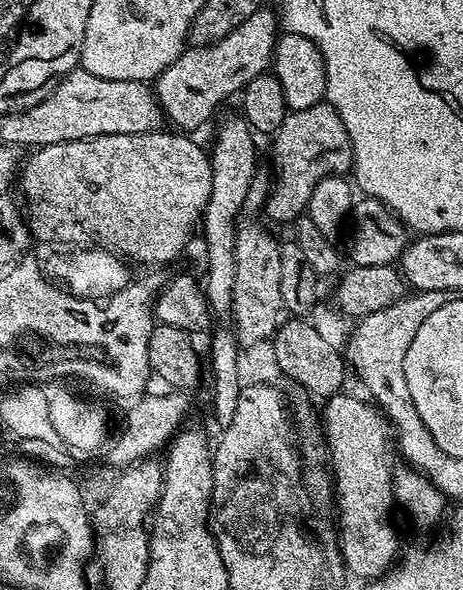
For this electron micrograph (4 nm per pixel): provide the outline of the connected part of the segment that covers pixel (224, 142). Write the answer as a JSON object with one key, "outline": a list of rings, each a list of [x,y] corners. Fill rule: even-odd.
{"outline":[[[242,116],[227,118],[215,134],[215,143],[209,146],[211,159],[211,191],[209,204],[203,213],[201,234],[203,246],[207,249],[207,284],[205,293],[210,313],[217,319],[226,319],[231,312],[233,300],[233,280],[237,280],[235,259],[235,232],[237,223],[244,213],[249,188],[253,184],[257,167],[255,167],[255,141],[257,135]]]}

